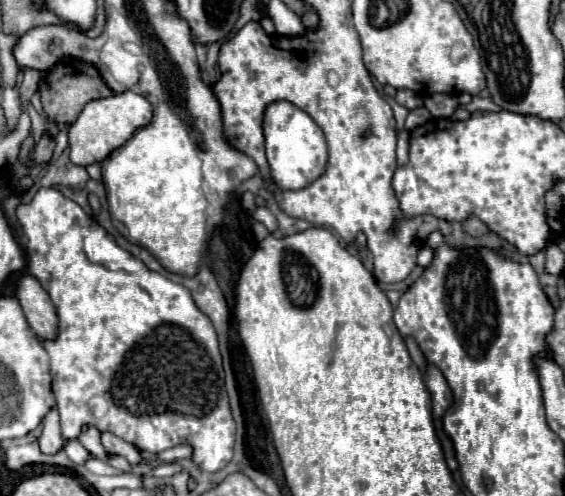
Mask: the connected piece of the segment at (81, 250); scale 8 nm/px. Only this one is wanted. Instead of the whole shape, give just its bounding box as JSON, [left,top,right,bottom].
[16,187,234,473]

